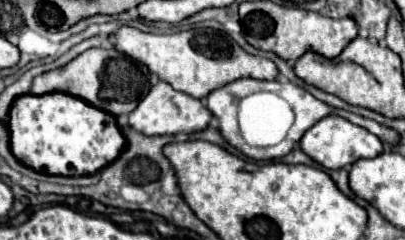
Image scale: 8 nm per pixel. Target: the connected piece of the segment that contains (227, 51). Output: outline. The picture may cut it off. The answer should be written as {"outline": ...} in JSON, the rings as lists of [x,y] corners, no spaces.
{"outline":[[[123,25],[111,33],[111,37],[117,51],[125,53],[141,65],[147,65],[149,71],[159,77],[159,81],[169,83],[173,89],[183,91],[195,99],[205,99],[213,89],[219,89],[221,85],[241,77],[277,79],[279,75],[273,61],[249,55],[231,37],[215,29],[189,29],[173,35],[153,35]]]}

